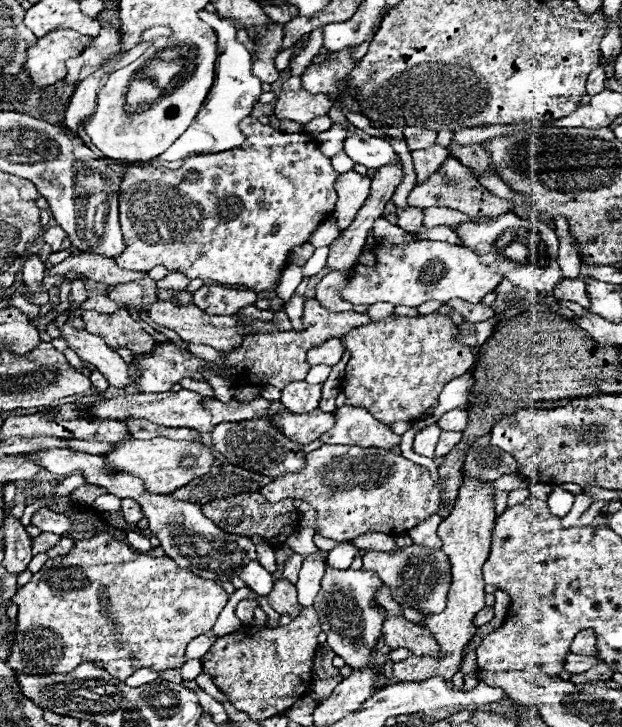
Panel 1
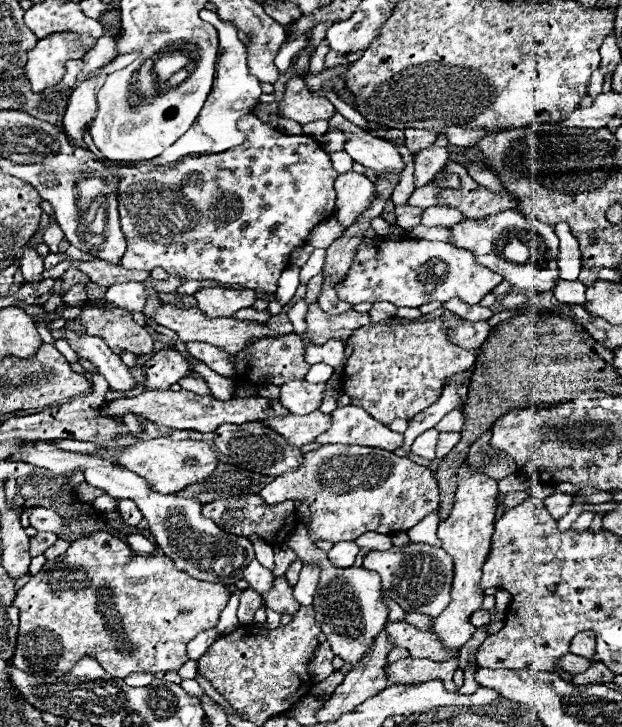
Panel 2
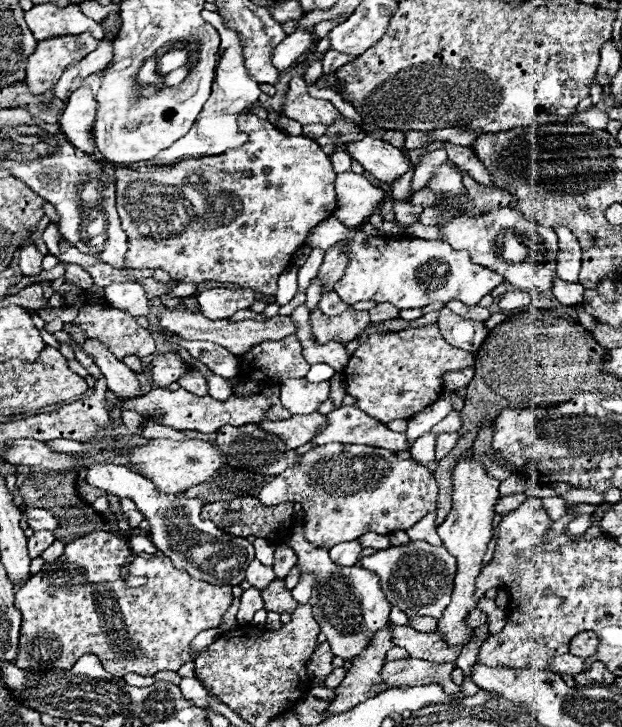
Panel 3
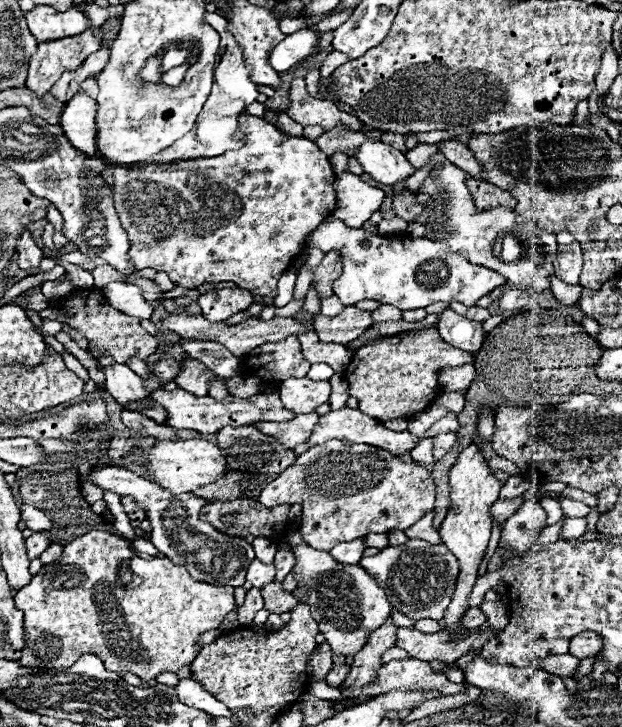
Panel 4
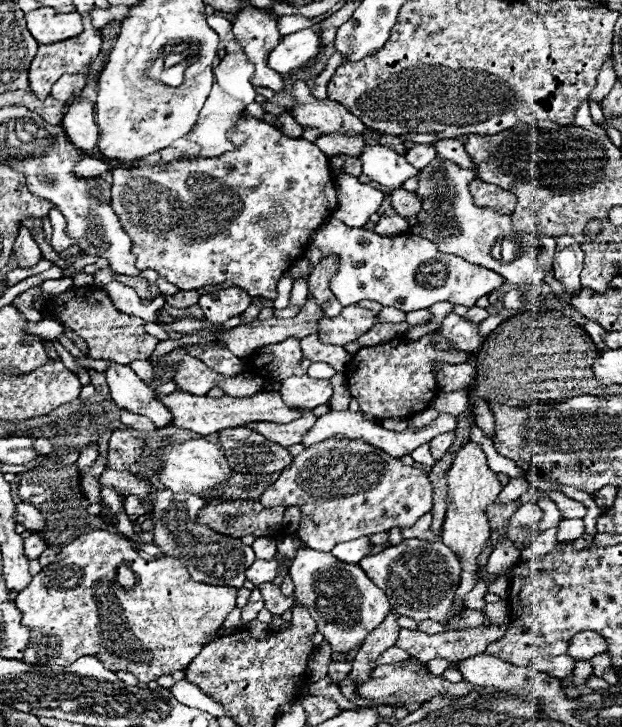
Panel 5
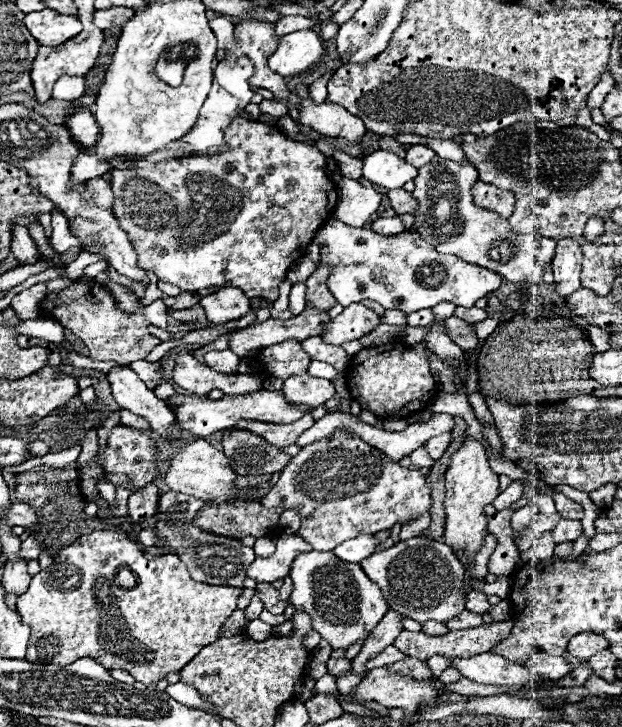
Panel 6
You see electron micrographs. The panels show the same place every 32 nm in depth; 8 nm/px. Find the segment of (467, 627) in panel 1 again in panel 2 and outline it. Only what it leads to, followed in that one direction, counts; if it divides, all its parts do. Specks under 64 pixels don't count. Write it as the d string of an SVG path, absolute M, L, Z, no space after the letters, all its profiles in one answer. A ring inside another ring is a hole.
M468 462L460 464L456 470L456 498L454 498L454 508L450 516L440 522L438 526L438 538L442 540L442 548L454 558L454 582L452 582L452 600L448 608L434 618L434 628L448 648L460 648L466 644L472 634L474 626L468 622L470 614L480 608L484 594L478 588L478 580L482 576L482 566L486 562L488 550L490 550L490 540L494 532L494 516L496 516L496 496L498 496L498 482L484 476L478 472L478 468L470 468ZM406 658L388 664L386 680L390 686L394 684L424 684L426 680L444 680L444 688L448 692L458 692L452 682L452 674L458 670L458 662L432 662L424 658Z

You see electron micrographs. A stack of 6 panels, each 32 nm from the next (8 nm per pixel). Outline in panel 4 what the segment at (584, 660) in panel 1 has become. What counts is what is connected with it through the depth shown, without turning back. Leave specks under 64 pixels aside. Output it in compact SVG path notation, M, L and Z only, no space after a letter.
M562 654L562 656L550 656L550 658L546 658L546 660L540 660L540 662L536 664L536 668L546 670L546 672L550 672L550 674L554 674L554 676L562 676L562 678L564 678L564 676L576 674L578 664L580 664L578 658L574 658L574 656L570 656L570 654Z

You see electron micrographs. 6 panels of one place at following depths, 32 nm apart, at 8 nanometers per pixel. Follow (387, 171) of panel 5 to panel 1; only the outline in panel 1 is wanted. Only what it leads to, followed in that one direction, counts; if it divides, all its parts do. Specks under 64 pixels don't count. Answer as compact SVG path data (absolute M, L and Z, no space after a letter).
M362 130L344 142L344 150L356 164L362 164L370 170L378 170L386 164L400 164L398 154L386 140L374 138Z

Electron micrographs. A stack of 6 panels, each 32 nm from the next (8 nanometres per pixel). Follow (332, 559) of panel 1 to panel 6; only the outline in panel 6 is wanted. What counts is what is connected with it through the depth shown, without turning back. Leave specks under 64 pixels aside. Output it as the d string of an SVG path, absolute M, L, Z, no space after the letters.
M362 534L362 536L356 536L354 540L342 542L338 548L334 548L334 554L346 562L360 562L366 556L372 556L378 544L380 540L376 538L376 534Z

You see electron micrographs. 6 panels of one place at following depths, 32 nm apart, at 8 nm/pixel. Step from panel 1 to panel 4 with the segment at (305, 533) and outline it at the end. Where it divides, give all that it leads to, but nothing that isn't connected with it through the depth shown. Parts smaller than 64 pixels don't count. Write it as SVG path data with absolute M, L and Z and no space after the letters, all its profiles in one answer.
M300 532L290 534L290 544L294 544L296 564L292 568L296 576L296 584L308 590L304 604L310 604L310 612L318 622L320 632L326 636L326 642L332 646L334 654L352 656L366 644L370 632L380 628L390 616L390 602L382 588L378 588L376 580L364 572L358 564L338 564L328 552L310 548Z

